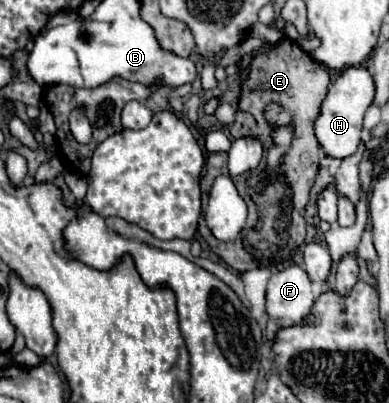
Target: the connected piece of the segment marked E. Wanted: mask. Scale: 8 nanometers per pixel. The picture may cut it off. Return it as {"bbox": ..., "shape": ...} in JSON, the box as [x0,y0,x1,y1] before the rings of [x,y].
{"bbox":[198,36,330,272],"shape":[[[284,36],[278,44],[270,46],[268,52],[256,52],[248,78],[242,82],[240,100],[236,120],[230,126],[230,134],[234,138],[240,136],[258,136],[264,142],[264,148],[270,150],[272,134],[266,122],[264,110],[268,104],[276,102],[284,110],[294,116],[294,140],[288,152],[284,154],[278,168],[266,172],[266,178],[258,180],[252,188],[252,200],[260,206],[262,218],[254,228],[246,228],[234,242],[222,242],[212,236],[210,230],[198,230],[202,238],[208,242],[212,252],[216,252],[228,266],[238,272],[246,272],[252,268],[270,268],[280,262],[292,258],[292,252],[304,242],[306,222],[304,222],[304,206],[308,202],[310,188],[314,184],[318,172],[318,140],[314,136],[314,120],[320,112],[320,102],[328,90],[330,78],[324,66],[314,62],[292,38]]]}

